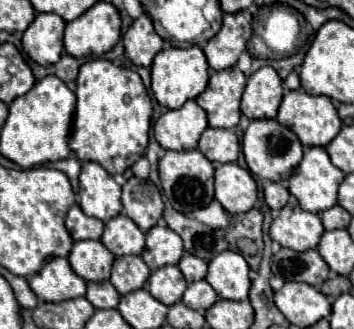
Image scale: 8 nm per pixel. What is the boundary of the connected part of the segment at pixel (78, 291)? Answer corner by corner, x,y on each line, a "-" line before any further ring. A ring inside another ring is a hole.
52,258
44,268
28,276
28,284
38,300
62,302
86,294
86,282
76,276
66,258

